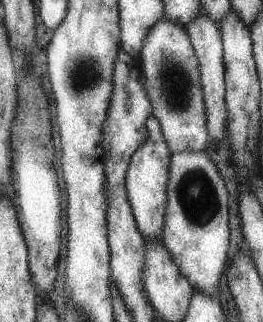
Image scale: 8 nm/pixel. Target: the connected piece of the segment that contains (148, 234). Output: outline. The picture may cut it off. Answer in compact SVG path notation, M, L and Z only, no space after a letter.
M150 115L146 119L145 128L147 135L144 142L130 156L130 162L125 172L124 188L132 211L132 218L134 218L143 240L148 240L148 242L160 240L162 242L162 224L164 224L164 208L166 208L166 183L171 154L164 138L162 138L160 125L154 116Z

